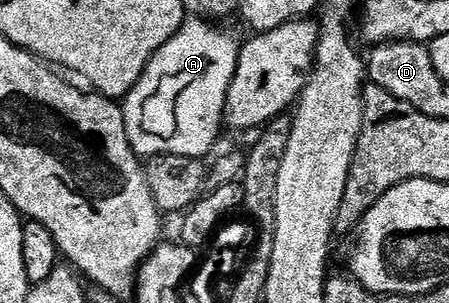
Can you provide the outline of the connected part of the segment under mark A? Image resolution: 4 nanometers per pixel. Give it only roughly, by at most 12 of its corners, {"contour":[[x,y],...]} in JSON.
{"contour":[[198,17],[122,99],[137,156],[203,159],[241,48]]}

